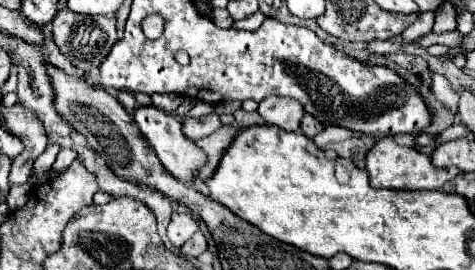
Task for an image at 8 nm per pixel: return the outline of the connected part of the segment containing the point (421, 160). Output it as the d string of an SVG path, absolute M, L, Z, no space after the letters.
M385 136L377 140L377 144L367 152L367 172L369 184L373 188L389 188L389 190L439 190L445 182L453 180L459 170L457 168L443 168L437 170L431 164L431 158L417 152L409 146L399 146L393 136Z

